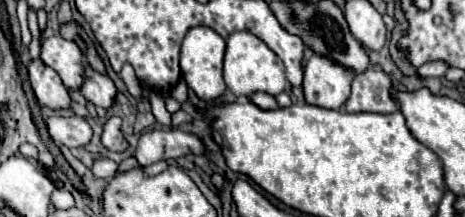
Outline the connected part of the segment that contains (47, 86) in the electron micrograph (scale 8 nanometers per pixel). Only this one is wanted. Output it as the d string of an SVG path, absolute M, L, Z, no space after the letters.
M34 60L28 64L30 84L38 102L50 110L68 110L72 106L72 98L62 84L60 76L48 68L42 60Z

